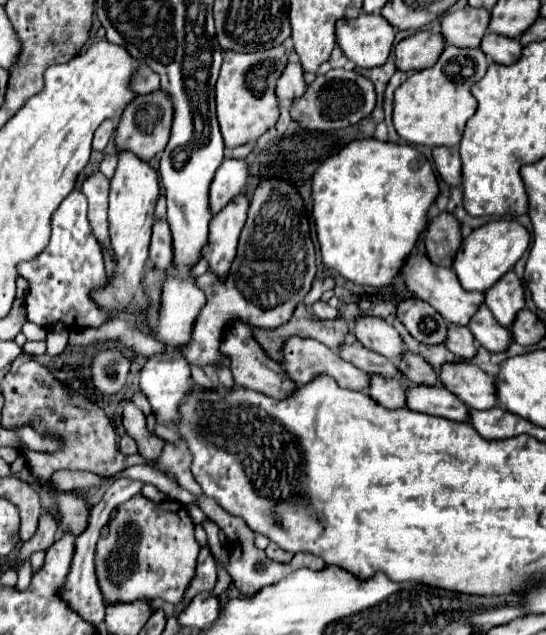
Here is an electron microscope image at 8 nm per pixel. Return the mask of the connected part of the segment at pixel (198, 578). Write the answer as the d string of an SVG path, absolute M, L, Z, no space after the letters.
M201 548L199 560L197 560L197 572L195 572L195 580L191 580L191 588L187 588L187 592L183 594L183 600L171 612L167 612L165 618L171 618L183 612L183 608L187 608L187 604L193 600L195 594L199 594L201 590L213 590L215 584L217 584L215 558L211 556L209 548Z

